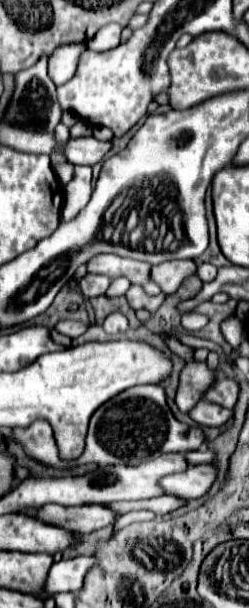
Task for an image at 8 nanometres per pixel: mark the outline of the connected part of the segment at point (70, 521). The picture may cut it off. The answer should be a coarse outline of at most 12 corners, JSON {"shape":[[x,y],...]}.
{"shape":[[48,505],[34,517],[48,517],[66,529],[92,533],[114,525],[118,515],[104,505],[60,509]]}

